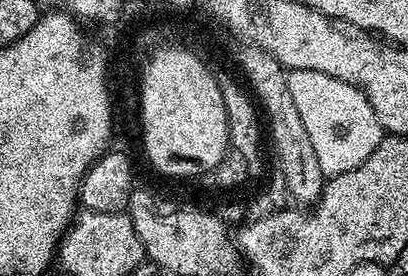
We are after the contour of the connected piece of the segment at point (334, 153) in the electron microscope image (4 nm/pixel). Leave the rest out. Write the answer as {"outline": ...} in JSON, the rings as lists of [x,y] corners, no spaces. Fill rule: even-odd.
{"outline":[[[312,70],[290,71],[287,83],[289,93],[293,95],[293,104],[297,104],[297,112],[301,112],[301,120],[305,120],[305,132],[309,132],[313,152],[317,152],[317,164],[321,164],[321,172],[324,176],[334,176],[357,168],[357,164],[366,160],[373,152],[373,148],[381,144],[385,136],[383,125],[377,120],[363,91],[358,90],[353,84],[345,80],[337,80],[325,72],[313,72]]]}

